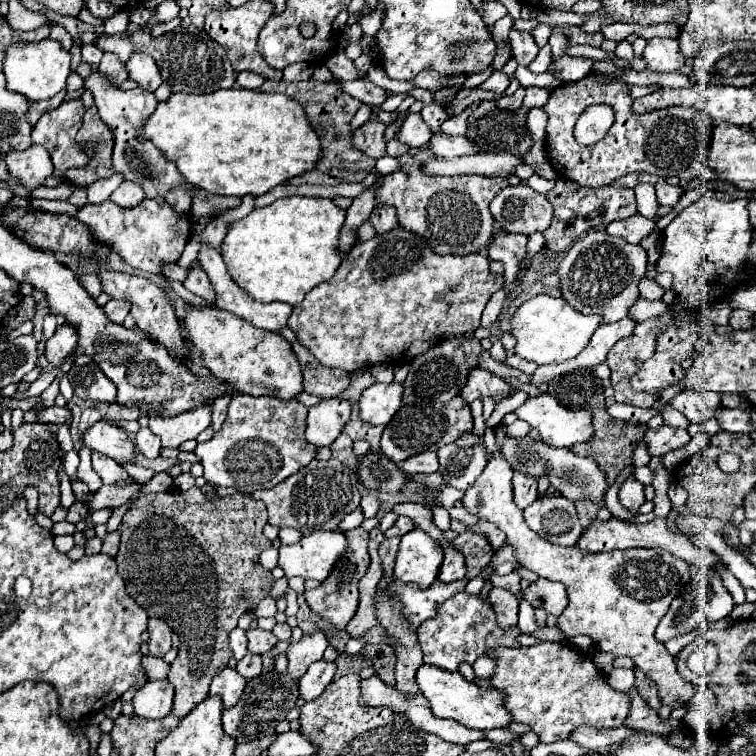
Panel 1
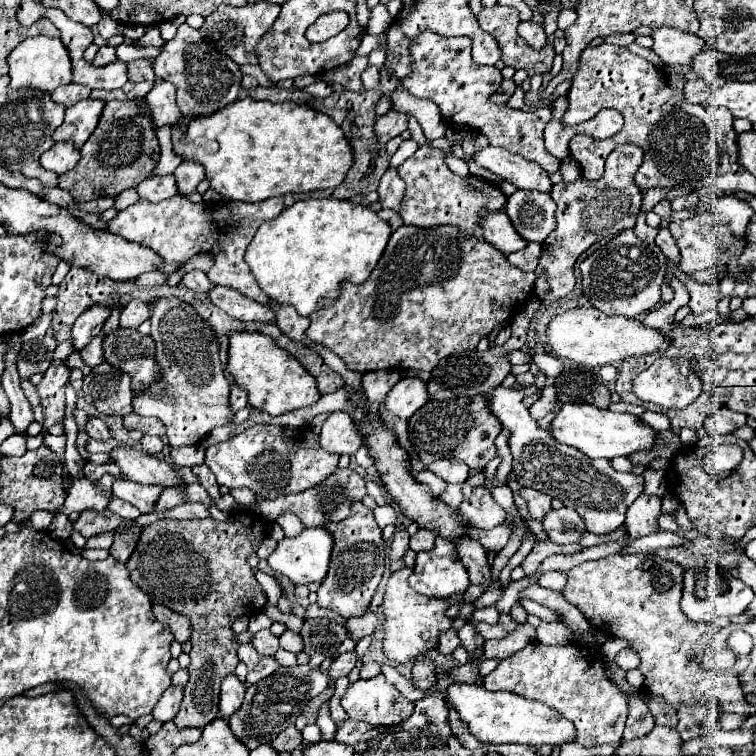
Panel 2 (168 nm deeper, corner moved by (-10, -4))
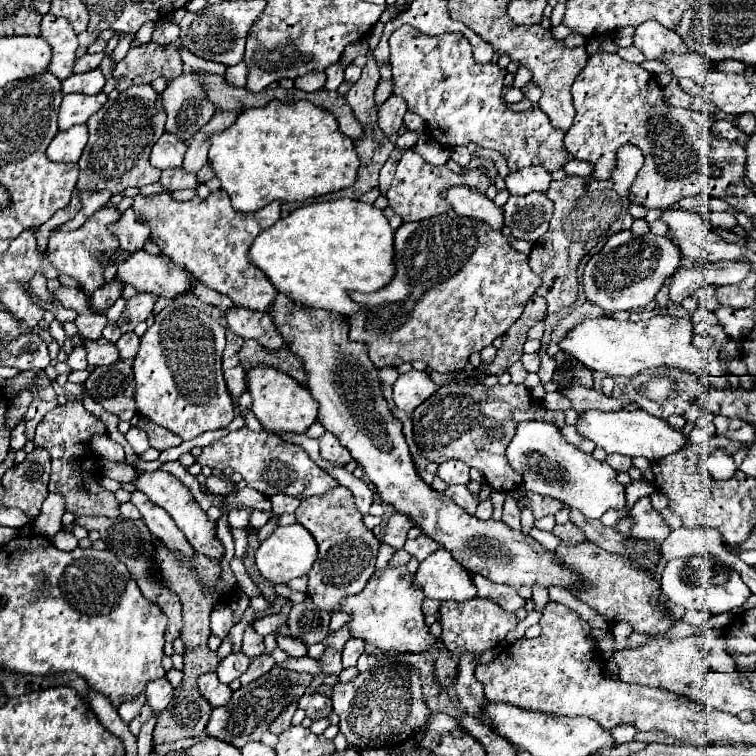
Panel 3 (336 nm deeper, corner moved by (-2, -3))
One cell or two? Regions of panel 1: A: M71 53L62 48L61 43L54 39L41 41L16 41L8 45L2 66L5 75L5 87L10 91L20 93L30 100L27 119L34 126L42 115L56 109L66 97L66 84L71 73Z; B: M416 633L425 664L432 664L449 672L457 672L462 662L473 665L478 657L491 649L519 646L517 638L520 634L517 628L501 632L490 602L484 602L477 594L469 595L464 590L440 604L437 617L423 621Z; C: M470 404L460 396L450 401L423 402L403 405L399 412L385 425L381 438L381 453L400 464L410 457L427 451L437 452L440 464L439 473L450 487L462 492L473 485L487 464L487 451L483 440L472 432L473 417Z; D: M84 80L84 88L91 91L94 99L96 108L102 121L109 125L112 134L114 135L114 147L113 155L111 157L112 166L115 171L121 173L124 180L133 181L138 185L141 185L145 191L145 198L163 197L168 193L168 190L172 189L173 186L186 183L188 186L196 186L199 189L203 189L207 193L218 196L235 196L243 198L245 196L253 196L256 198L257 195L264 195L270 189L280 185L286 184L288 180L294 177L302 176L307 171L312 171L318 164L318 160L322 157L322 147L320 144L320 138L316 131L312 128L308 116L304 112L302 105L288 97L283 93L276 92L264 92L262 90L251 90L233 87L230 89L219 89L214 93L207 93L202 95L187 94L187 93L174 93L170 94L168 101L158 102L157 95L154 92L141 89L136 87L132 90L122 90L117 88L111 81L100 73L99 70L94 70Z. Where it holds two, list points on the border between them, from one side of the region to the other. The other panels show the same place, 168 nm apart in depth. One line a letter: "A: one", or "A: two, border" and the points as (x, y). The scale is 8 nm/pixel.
A: two, border (64, 89), (62, 88), (54, 96), (31, 102)
B: one
C: two, border (471, 432), (467, 432), (453, 442), (445, 444), (437, 452)
D: two, border (158, 102), (139, 134), (176, 165), (185, 182)

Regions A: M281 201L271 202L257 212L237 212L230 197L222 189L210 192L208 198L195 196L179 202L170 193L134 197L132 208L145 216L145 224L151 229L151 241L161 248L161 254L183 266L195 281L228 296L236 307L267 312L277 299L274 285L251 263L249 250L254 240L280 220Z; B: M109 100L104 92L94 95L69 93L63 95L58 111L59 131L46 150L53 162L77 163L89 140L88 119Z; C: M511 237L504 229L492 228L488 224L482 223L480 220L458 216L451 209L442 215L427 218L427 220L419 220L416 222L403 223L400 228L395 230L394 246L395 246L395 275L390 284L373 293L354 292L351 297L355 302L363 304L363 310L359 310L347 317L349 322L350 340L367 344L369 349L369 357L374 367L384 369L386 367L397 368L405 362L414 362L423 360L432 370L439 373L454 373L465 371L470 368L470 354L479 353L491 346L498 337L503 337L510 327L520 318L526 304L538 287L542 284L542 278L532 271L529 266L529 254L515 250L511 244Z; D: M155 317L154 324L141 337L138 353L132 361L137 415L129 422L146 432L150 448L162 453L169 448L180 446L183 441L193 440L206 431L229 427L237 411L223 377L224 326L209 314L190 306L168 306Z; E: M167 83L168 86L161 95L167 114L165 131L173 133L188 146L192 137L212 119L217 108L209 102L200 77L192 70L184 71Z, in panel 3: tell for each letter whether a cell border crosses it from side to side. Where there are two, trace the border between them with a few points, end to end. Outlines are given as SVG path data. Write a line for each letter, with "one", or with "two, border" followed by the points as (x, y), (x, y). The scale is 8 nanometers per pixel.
A: one
B: two, border (86, 125), (76, 124), (59, 131)
C: one
D: two, border (137, 415), (143, 415), (147, 419), (177, 434), (183, 440)
E: one

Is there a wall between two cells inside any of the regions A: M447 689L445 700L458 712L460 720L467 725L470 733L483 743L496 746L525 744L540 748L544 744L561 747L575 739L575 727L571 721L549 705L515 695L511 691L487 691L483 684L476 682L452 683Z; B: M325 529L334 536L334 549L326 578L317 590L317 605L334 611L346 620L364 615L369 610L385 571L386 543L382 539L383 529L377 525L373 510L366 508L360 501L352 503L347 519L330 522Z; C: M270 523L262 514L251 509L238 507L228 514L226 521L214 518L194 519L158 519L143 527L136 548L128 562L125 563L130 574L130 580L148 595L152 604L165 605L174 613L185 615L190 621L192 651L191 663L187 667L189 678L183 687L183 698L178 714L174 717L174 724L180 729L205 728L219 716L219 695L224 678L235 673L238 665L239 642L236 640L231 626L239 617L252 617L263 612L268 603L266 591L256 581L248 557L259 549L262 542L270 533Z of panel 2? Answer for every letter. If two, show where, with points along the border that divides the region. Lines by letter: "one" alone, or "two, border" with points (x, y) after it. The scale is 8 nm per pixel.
A: one
B: one
C: one

